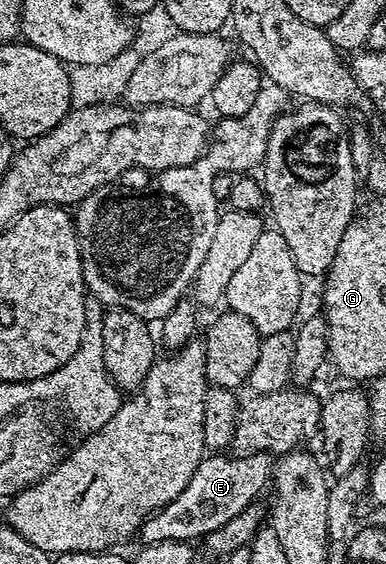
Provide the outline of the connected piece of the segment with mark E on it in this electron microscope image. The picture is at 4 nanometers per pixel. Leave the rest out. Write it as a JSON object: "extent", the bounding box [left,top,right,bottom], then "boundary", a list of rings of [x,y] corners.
{"extent":[138,453,273,545],"boundary":[[[266,453],[236,454],[232,458],[205,457],[201,460],[197,465],[197,473],[189,477],[189,485],[185,485],[185,489],[181,489],[181,493],[177,493],[169,505],[145,520],[139,528],[138,538],[144,539],[142,542],[147,545],[164,541],[199,541],[227,521],[232,521],[250,503],[258,500],[273,479],[272,456]]]}

